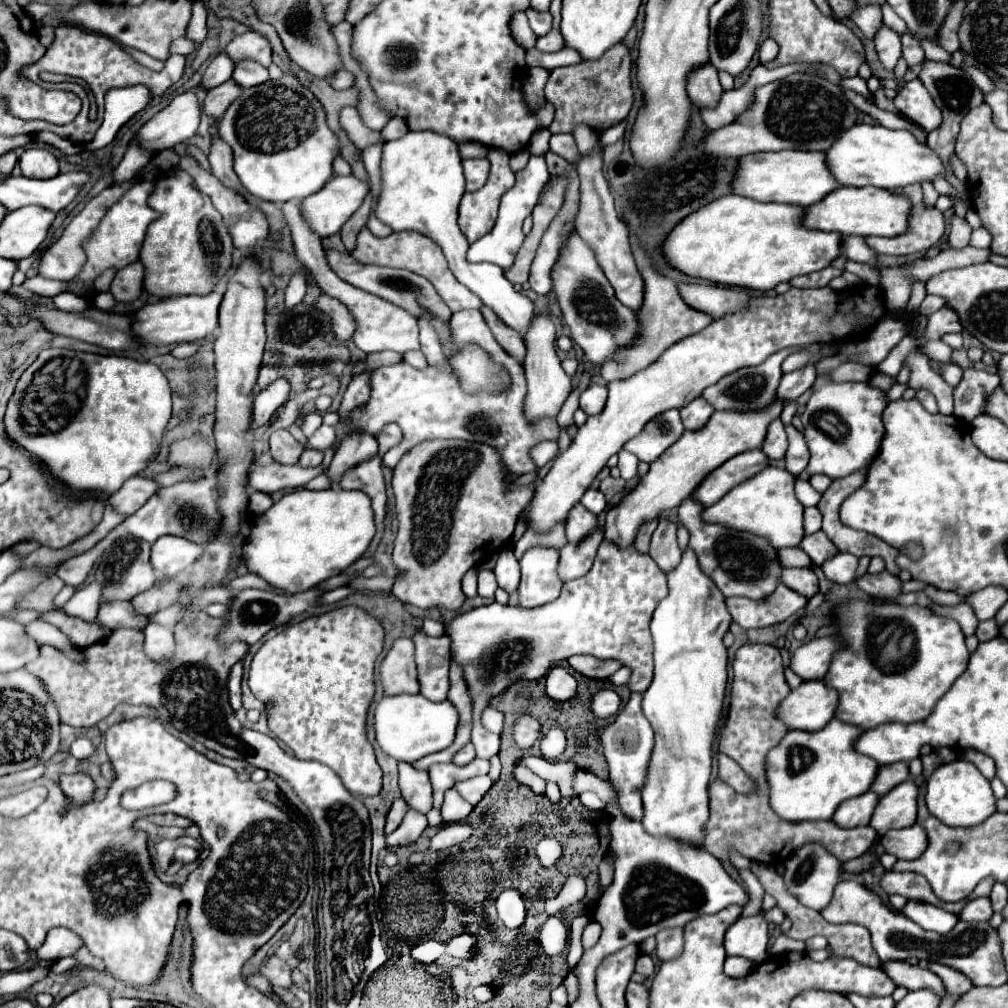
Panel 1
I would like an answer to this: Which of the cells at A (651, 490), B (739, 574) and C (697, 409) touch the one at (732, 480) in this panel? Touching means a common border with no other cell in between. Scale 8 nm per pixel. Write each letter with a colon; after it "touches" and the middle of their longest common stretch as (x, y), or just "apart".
A: touches (722, 464)
B: touches (698, 501)
C: apart

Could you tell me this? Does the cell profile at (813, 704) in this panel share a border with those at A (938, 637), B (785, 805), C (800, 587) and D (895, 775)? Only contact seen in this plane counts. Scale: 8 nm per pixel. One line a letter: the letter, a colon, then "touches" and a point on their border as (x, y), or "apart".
A: touches (837, 693)
B: touches (813, 730)
C: apart
D: apart

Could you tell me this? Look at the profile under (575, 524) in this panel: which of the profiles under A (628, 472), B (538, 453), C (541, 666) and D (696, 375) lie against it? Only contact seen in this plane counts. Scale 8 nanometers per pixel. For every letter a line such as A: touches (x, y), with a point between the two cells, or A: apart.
A: apart
B: apart
C: touches (584, 537)
D: touches (570, 509)

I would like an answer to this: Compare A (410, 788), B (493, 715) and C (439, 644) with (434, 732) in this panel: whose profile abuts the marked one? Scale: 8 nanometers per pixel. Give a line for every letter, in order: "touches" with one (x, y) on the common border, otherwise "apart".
A: touches (405, 762)
B: apart
C: touches (431, 700)

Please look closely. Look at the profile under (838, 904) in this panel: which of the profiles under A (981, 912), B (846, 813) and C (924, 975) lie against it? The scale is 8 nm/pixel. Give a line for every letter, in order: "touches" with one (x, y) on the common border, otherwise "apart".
A: touches (974, 921)
B: apart
C: touches (894, 960)

